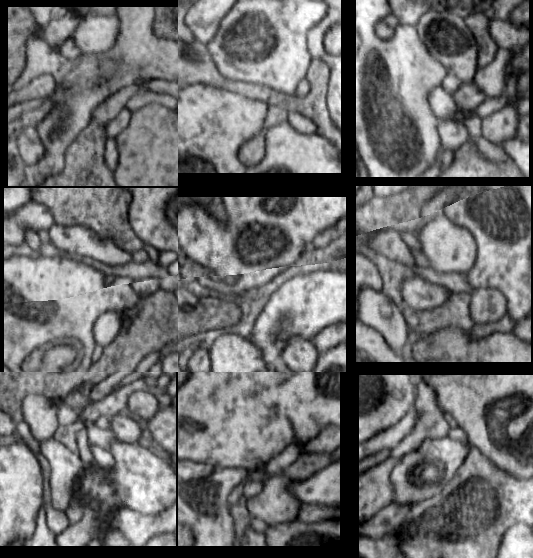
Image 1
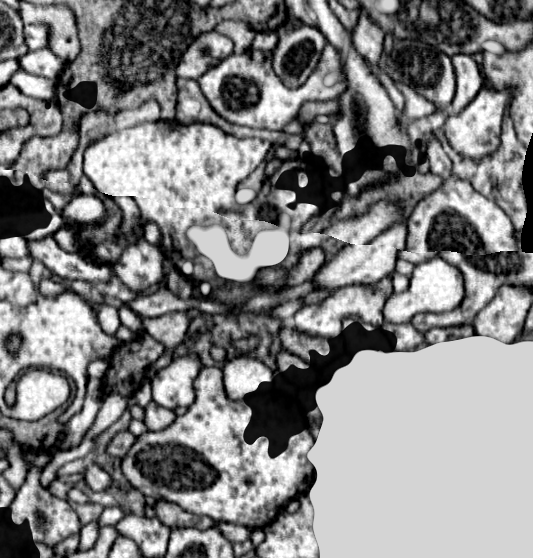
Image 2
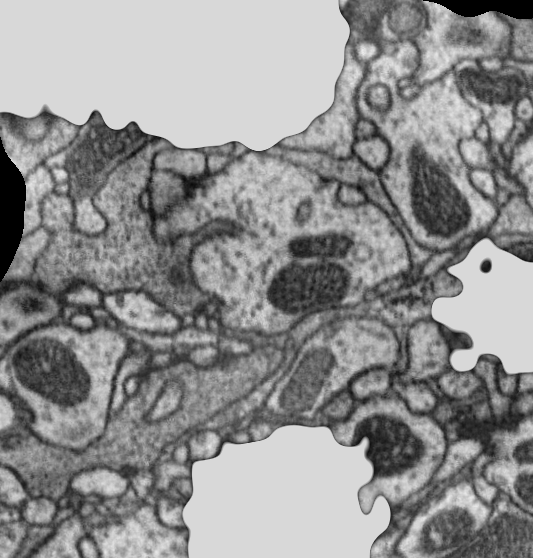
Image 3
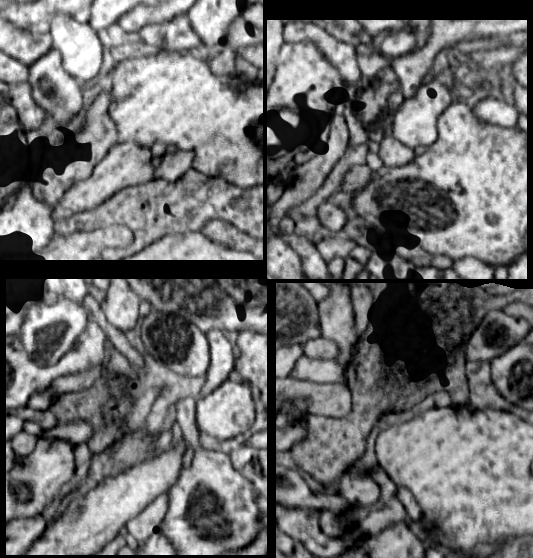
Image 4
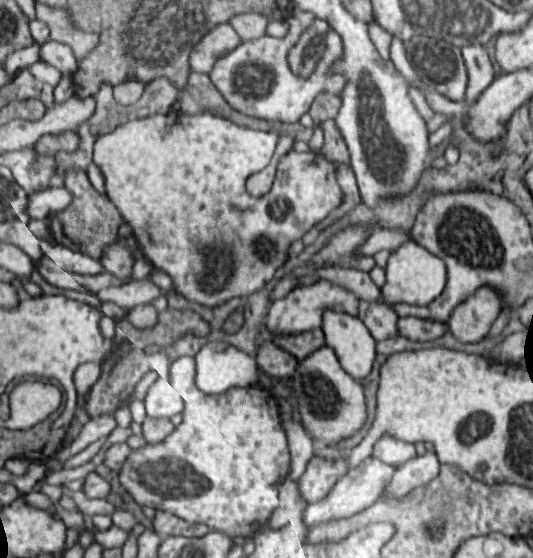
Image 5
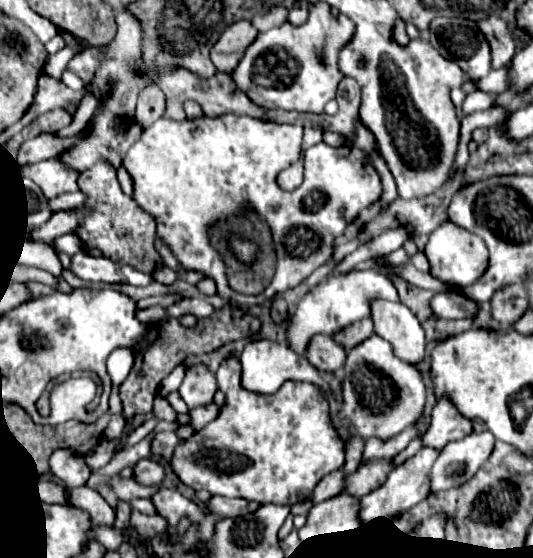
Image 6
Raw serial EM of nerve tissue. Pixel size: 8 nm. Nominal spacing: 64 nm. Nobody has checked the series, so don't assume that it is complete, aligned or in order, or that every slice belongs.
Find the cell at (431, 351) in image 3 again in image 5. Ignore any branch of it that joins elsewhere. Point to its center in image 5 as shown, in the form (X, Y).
(416, 329)

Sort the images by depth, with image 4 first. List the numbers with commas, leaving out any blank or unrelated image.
4, 2, 5, 6, 1, 3

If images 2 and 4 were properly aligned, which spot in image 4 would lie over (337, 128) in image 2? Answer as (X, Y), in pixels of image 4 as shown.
(93, 406)

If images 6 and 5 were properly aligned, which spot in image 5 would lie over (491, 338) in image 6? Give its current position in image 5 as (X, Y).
(445, 363)

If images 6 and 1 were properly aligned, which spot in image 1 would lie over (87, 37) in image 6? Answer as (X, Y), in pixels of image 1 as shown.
(86, 11)

